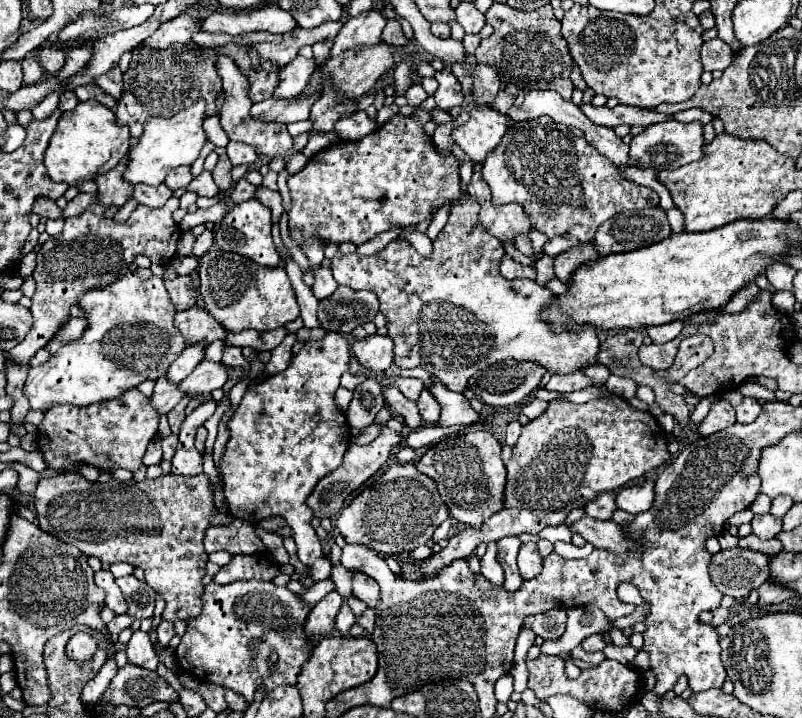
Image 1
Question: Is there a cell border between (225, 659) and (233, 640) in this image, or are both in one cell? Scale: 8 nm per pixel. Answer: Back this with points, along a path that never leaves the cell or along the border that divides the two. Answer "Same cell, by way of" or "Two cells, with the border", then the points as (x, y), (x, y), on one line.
Same cell, by way of (225, 649)

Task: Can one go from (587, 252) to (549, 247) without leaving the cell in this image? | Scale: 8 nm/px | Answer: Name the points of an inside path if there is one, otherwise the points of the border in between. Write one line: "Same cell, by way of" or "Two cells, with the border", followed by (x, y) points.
Two cells, with the border (553, 257), (556, 257), (560, 252), (563, 252), (568, 248), (573, 248), (575, 245), (580, 245), (581, 243)

